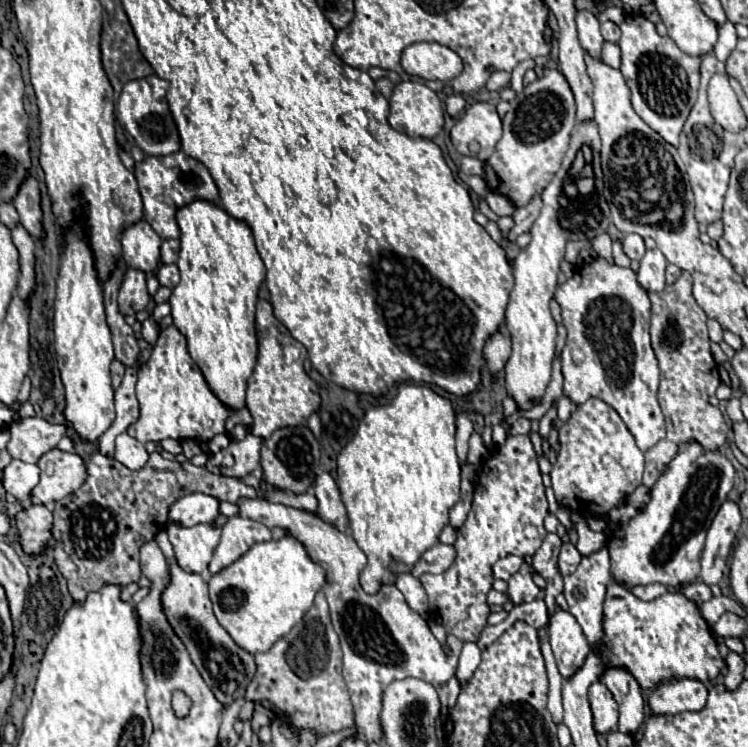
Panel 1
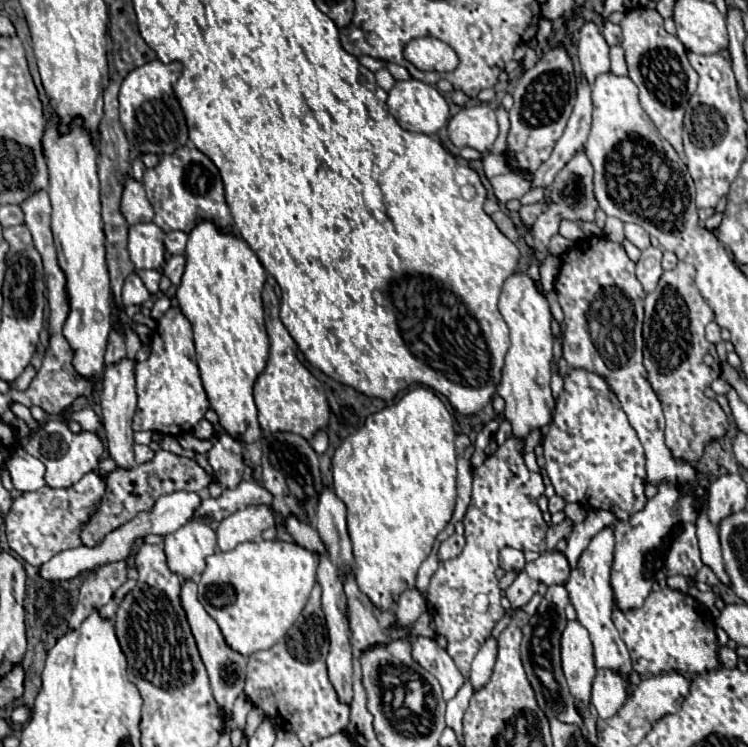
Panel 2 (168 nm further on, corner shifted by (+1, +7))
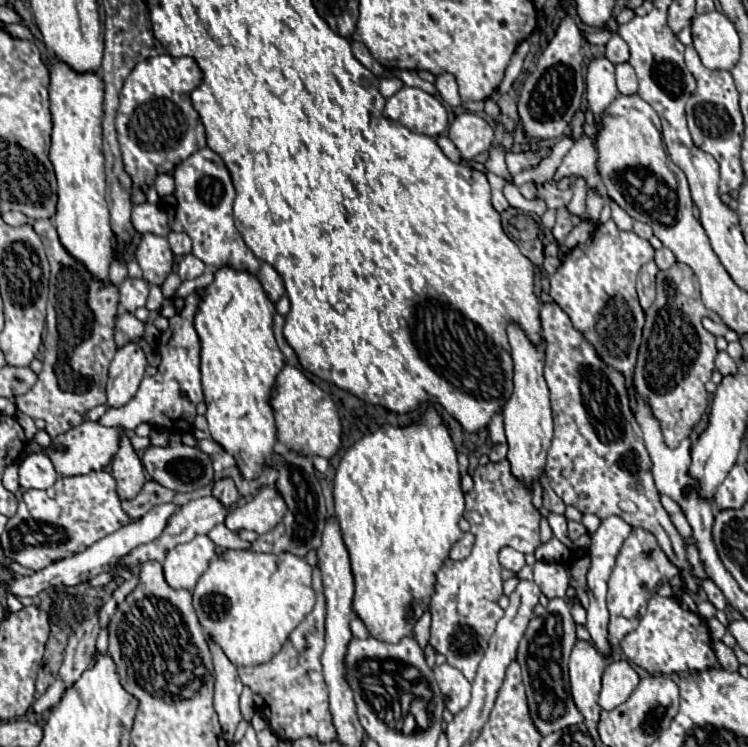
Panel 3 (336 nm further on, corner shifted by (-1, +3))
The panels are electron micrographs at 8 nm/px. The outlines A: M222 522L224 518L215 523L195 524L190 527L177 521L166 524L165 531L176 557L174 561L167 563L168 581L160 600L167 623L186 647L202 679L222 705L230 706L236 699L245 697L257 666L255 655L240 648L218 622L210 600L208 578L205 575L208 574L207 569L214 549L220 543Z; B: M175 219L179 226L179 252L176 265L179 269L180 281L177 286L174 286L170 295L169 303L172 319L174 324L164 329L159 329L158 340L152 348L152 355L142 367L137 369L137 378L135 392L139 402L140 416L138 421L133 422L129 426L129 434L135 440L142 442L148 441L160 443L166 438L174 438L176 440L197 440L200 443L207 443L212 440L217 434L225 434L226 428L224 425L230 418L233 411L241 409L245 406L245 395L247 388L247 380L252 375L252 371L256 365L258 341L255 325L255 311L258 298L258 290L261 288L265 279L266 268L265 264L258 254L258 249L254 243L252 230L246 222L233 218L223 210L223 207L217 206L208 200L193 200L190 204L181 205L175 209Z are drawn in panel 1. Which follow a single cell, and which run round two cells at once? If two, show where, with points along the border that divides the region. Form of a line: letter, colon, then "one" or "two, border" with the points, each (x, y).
A: two, border (176, 560), (187, 571), (205, 574)
B: two, border (173, 324), (183, 335), (187, 352), (201, 371), (211, 391), (232, 411)

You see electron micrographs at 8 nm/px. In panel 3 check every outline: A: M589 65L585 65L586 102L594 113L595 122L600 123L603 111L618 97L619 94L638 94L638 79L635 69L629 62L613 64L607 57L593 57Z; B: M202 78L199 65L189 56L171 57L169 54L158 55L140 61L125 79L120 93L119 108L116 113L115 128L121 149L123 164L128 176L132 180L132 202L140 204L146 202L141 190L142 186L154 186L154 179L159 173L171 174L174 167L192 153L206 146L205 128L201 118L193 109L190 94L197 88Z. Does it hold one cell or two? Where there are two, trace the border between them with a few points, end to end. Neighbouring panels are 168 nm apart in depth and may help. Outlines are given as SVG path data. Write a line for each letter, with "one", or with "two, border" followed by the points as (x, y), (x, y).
A: two, border (614, 64), (615, 84), (620, 93)
B: one

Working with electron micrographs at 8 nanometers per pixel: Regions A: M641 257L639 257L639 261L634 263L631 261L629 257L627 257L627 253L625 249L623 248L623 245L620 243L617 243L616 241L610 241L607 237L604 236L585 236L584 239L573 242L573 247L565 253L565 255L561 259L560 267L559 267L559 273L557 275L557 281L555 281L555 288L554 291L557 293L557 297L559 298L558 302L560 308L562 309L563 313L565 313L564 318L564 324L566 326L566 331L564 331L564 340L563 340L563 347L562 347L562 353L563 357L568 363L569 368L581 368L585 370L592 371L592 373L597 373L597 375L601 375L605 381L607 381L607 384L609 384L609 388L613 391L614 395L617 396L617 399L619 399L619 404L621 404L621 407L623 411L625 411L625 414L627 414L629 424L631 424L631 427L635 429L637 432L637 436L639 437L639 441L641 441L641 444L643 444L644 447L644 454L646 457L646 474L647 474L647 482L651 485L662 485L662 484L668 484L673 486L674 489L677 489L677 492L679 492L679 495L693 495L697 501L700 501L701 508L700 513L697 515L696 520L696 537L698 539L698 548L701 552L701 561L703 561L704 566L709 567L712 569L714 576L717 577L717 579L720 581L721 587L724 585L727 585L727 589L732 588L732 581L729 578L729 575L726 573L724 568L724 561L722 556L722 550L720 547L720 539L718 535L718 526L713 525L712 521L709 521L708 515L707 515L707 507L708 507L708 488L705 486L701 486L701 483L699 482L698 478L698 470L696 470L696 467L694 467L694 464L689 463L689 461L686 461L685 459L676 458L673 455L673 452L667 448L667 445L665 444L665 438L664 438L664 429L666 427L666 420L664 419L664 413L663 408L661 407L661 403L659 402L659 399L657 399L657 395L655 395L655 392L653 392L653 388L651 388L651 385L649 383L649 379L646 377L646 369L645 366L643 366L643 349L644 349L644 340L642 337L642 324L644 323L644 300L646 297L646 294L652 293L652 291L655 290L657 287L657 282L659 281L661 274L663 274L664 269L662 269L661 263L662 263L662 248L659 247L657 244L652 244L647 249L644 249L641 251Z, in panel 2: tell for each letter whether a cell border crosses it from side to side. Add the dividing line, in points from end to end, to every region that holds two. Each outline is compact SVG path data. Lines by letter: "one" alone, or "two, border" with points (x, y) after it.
A: two, border (636, 263), (636, 279), (646, 293)

